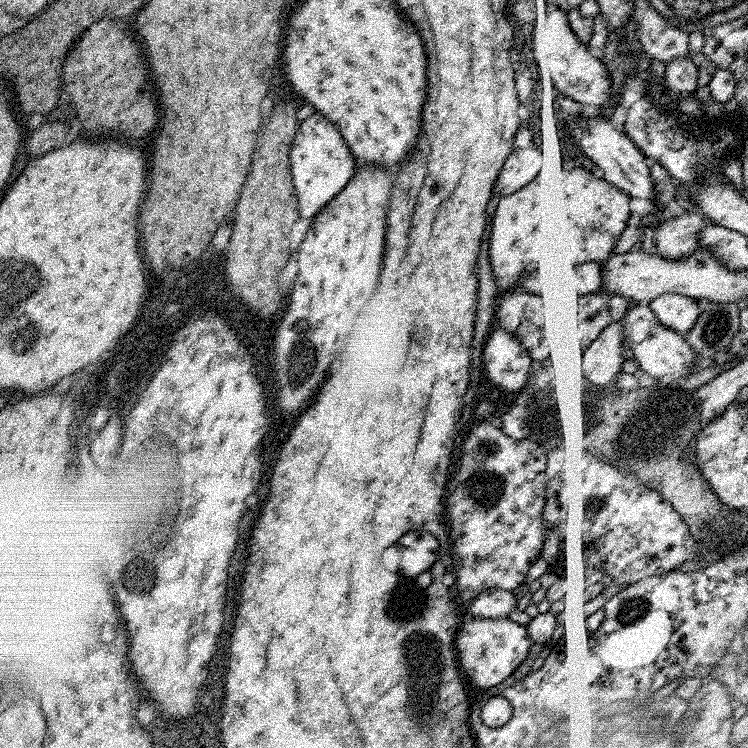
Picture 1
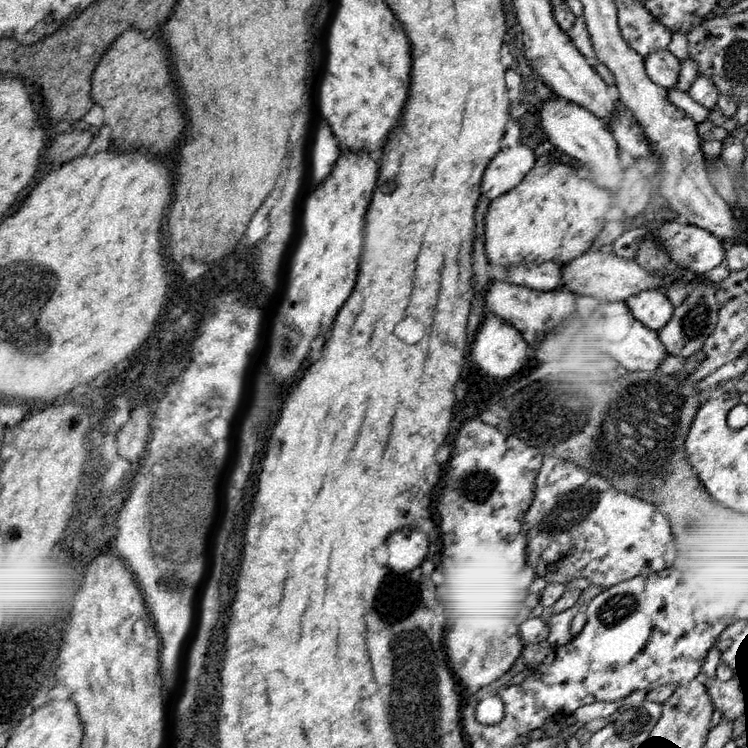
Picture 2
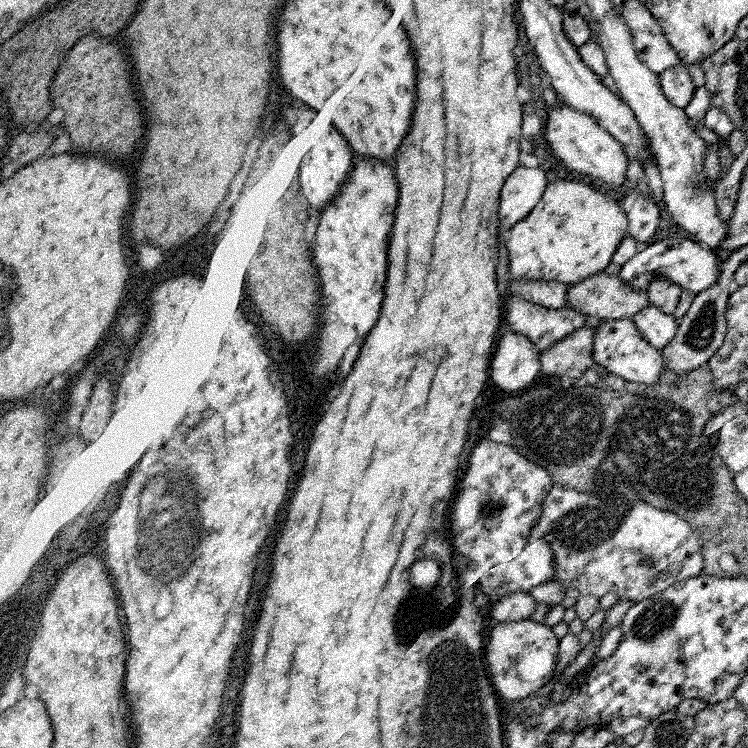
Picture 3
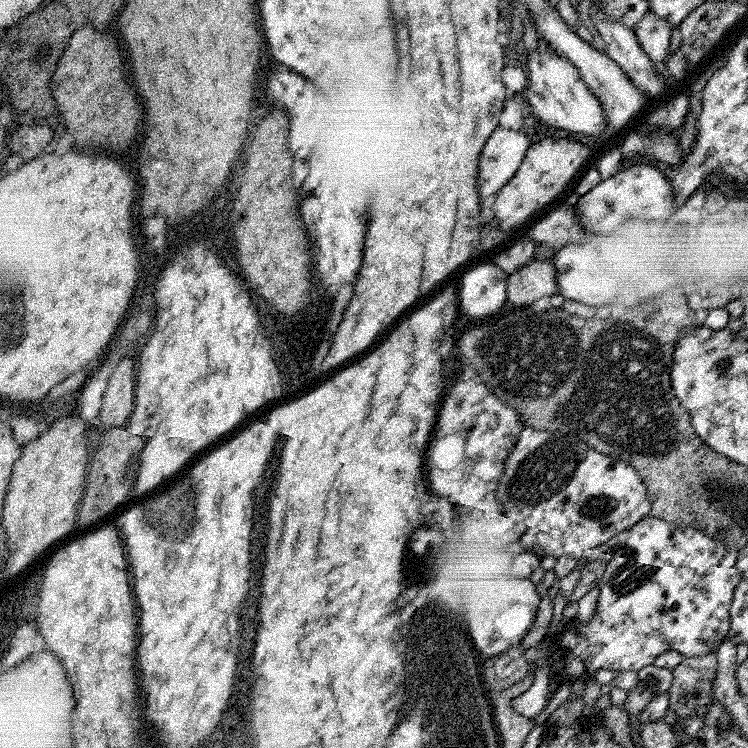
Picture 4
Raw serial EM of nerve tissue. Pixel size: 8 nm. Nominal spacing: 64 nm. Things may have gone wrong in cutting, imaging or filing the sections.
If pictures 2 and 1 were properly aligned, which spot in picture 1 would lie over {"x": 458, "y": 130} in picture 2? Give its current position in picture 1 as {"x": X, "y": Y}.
{"x": 470, "y": 134}

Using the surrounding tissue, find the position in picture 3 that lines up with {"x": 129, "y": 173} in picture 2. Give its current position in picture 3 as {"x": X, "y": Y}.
{"x": 92, "y": 168}

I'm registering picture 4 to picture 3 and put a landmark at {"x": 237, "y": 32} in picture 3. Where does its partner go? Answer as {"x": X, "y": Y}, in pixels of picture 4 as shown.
{"x": 228, "y": 4}

